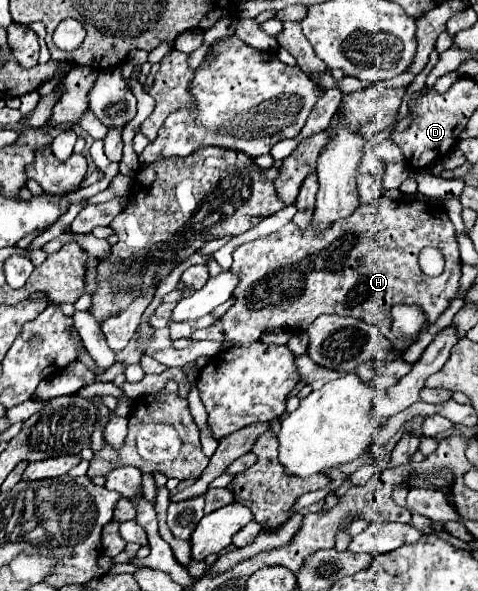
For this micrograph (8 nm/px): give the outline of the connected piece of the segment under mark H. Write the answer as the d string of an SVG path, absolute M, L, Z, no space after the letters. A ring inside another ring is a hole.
M378 198L376 204L366 206L360 204L354 214L348 218L336 220L326 230L316 232L312 224L308 228L298 228L294 222L288 222L282 230L246 242L232 252L232 272L238 276L238 286L234 288L234 306L212 326L198 330L192 334L194 340L234 340L240 344L256 342L262 332L284 328L284 330L308 330L310 324L322 314L338 314L338 316L352 316L364 320L376 328L396 346L398 352L406 352L418 338L396 338L392 334L392 306L394 304L414 304L422 310L426 322L424 330L428 330L440 314L450 306L450 302L458 296L460 290L460 276L462 276L462 262L460 252L456 250L456 234L454 224L448 218L442 206L432 206L420 200L388 200ZM424 246L444 246L444 272L436 278L426 276L420 270L418 254Z

